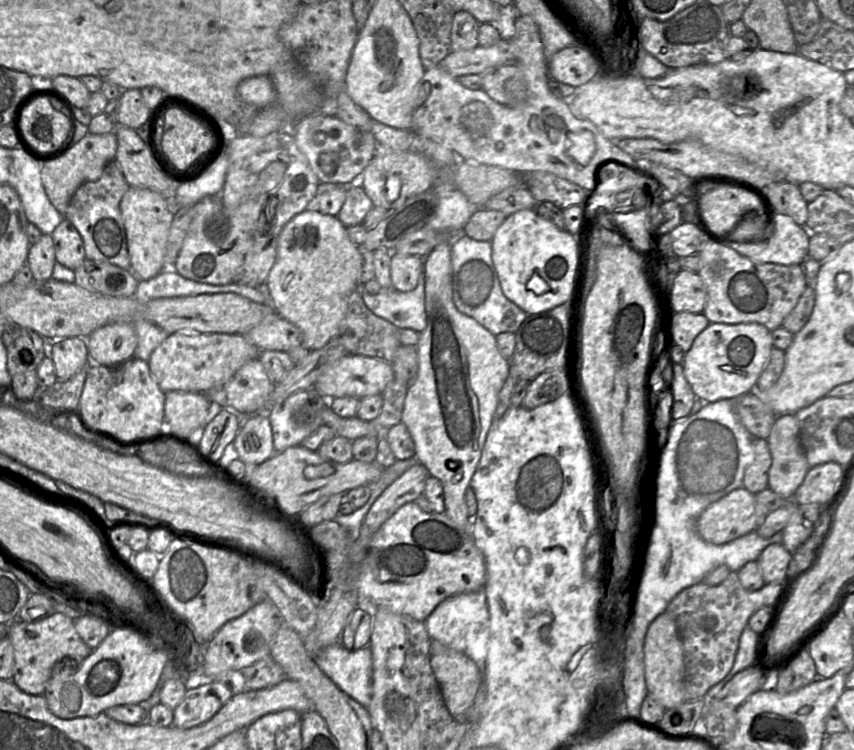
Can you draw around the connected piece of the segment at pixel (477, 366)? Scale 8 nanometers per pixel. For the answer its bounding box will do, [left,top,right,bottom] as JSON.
[401,242,509,532]

